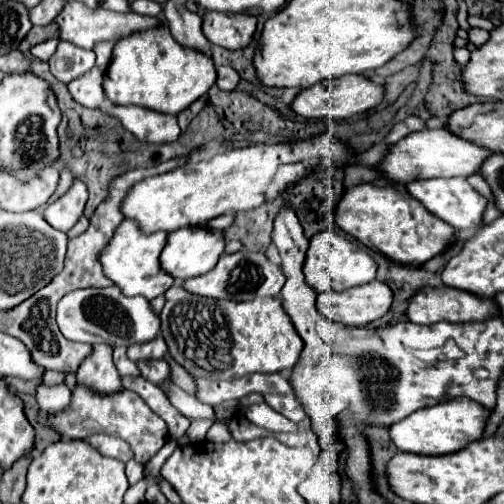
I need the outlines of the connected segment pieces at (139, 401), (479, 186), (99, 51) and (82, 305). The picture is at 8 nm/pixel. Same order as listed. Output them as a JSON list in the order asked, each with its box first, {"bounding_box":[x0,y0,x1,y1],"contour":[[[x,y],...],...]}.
[{"bounding_box":[38,385,169,463],"contour":[[[76,385],[72,389],[72,401],[66,409],[50,415],[44,411],[38,411],[38,419],[40,425],[50,427],[52,431],[56,431],[62,439],[86,439],[94,433],[106,433],[112,437],[120,437],[126,443],[130,443],[132,451],[134,451],[134,459],[138,463],[148,463],[169,439],[168,427],[162,419],[158,417],[140,395],[136,395],[134,391],[128,389],[120,389],[112,395],[100,395],[98,391],[94,391],[88,385]]]},{"bounding_box":[468,173,494,201],"contour":[[[480,173],[470,175],[470,177],[468,177],[468,183],[472,183],[472,187],[474,187],[476,191],[480,191],[480,195],[484,195],[488,201],[494,201],[494,195],[492,195],[490,187],[488,187],[488,183],[484,181],[484,177],[482,177]]]},{"bounding_box":[94,39,116,73],"contour":[[[114,39],[112,43],[106,41],[106,43],[98,43],[98,47],[94,47],[94,53],[96,53],[96,67],[98,67],[102,73],[104,73],[104,71],[108,69],[108,65],[110,65],[114,45],[116,45],[116,39]]]},{"bounding_box":[56,285,160,347],"contour":[[[114,285],[70,291],[58,303],[56,323],[66,339],[88,345],[108,343],[110,347],[130,347],[132,343],[146,343],[160,335],[160,319],[154,315],[150,303],[140,297],[126,297]]]}]

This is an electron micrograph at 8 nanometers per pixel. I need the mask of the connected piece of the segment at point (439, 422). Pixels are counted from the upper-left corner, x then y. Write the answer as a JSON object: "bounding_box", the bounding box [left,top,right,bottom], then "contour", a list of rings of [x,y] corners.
{"bounding_box":[390,399,492,455],"contour":[[[452,399],[446,403],[438,403],[436,407],[424,407],[402,419],[400,423],[390,427],[390,439],[402,453],[416,453],[416,455],[448,455],[462,451],[468,443],[478,441],[486,427],[488,417],[492,411],[484,411],[478,403],[470,399]]]}

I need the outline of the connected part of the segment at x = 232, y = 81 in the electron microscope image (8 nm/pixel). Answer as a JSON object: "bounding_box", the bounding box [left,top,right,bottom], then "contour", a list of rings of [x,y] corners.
{"bounding_box":[216,67,240,91],"contour":[[[218,67],[218,79],[216,79],[218,89],[232,91],[238,85],[238,81],[240,81],[240,77],[232,67]]]}

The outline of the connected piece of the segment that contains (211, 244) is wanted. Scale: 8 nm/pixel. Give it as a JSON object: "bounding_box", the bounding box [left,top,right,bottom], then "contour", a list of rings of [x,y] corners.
{"bounding_box":[160,227,226,281],"contour":[[[180,227],[178,231],[172,231],[168,235],[168,243],[160,255],[160,263],[164,271],[170,271],[176,281],[184,281],[188,277],[208,273],[224,253],[224,245],[226,243],[222,231],[212,231],[208,227]]]}

